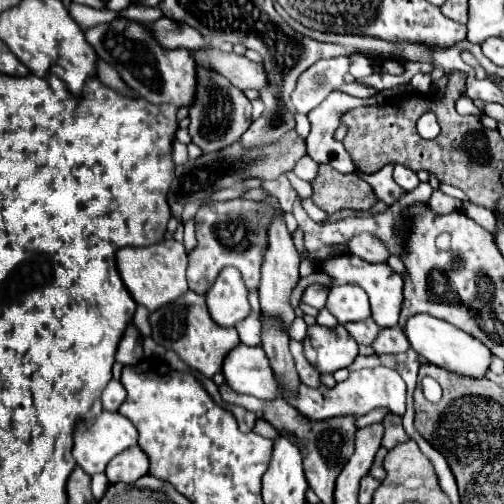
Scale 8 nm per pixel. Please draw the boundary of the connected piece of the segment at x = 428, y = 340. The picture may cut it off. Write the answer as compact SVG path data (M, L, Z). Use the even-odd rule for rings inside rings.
M415 314L405 322L405 336L411 344L411 348L421 354L423 358L427 358L431 364L445 368L449 372L457 372L461 376L469 376L469 378L483 378L483 372L489 368L491 362L491 352L489 348L485 348L479 340L475 340L473 336L461 332L459 328L451 326L449 322L437 320L429 314Z

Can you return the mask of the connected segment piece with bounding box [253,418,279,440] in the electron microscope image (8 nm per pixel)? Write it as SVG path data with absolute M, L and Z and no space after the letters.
M257 420L257 424L255 424L255 428L253 428L253 432L257 432L257 434L261 434L261 436L265 436L265 438L271 438L271 440L275 440L275 438L279 438L279 432L267 422L267 420Z

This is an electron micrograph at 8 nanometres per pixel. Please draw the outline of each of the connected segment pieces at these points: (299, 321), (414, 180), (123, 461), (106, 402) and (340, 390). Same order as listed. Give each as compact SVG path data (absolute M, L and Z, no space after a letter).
M302 317L296 318L289 329L290 339L303 341L303 339L307 335L307 329L308 326L303 320L303 318Z
M395 166L395 182L397 182L399 186L403 186L407 192L419 186L417 174L415 174L411 168L405 168L405 166Z
M139 446L127 448L125 452L121 452L121 456L115 456L109 462L109 468L105 470L111 484L117 484L117 482L133 484L147 472L149 472L149 460Z
M111 380L103 394L101 394L101 400L103 400L103 410L119 410L119 404L125 400L125 388L119 380Z
M365 368L351 372L345 382L339 382L333 388L309 388L305 384L299 384L297 398L287 390L283 390L283 398L307 420L329 420L339 416L359 418L371 412L373 408L387 408L389 412L401 416L401 412L405 412L405 382L391 368Z

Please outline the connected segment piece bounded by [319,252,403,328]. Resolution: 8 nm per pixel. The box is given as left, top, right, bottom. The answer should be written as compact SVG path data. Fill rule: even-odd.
M347 252L347 254L339 254L331 260L325 260L319 266L321 272L325 272L331 278L331 286L343 286L343 284L353 284L359 286L367 292L369 302L371 302L371 312L373 312L373 320L381 326L381 328L395 328L397 320L399 320L399 310L401 310L401 302L403 302L403 278L399 274L395 274L389 264L371 264L365 262L363 258Z

